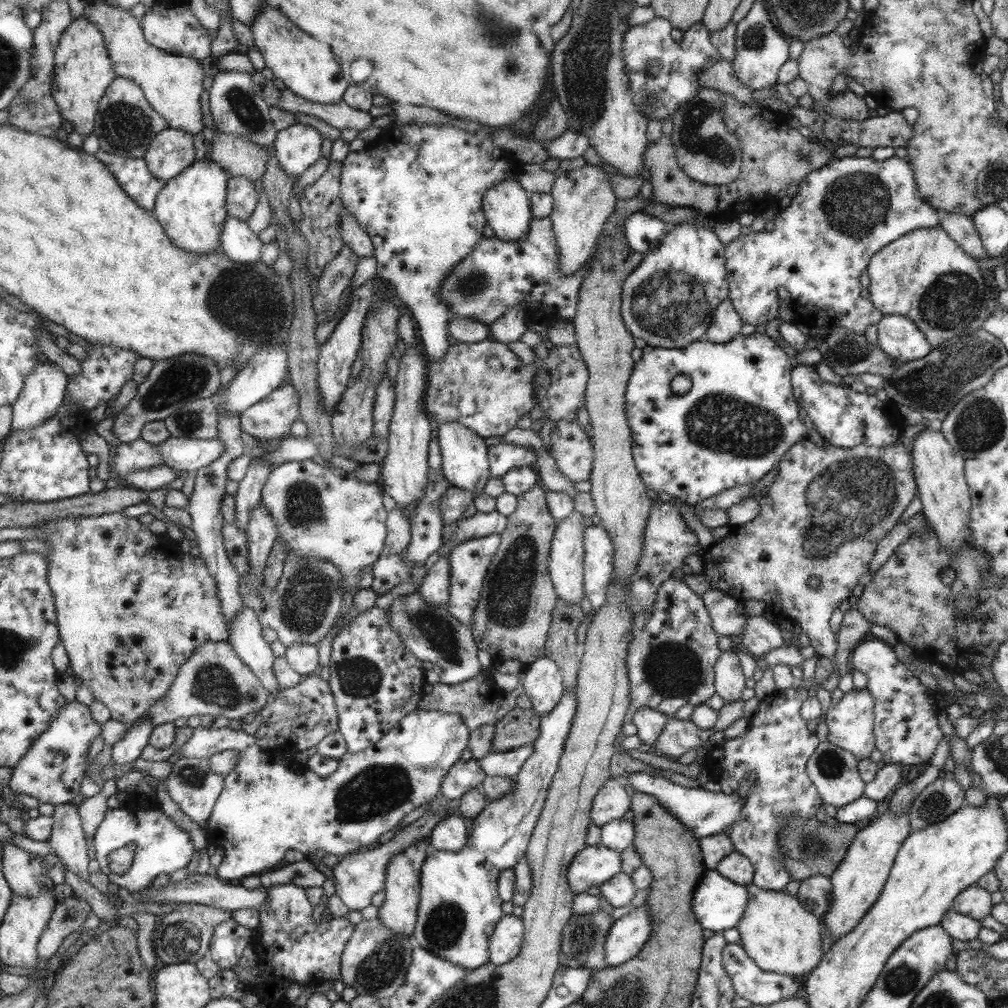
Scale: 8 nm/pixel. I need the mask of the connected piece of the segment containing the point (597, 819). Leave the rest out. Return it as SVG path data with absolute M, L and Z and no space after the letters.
M611 777L592 798L591 824L603 826L611 820L622 818L629 809L627 792Z

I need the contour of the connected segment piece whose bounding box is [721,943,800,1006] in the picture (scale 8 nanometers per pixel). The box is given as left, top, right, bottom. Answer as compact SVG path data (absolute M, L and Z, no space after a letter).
M725 944L723 951L721 951L721 965L729 977L735 995L748 1000L752 1005L767 1006L781 1000L787 1000L797 996L800 988L797 980L791 976L761 971L739 944Z

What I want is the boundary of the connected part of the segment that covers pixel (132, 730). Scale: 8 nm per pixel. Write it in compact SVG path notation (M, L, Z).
M135 719L129 727L129 734L125 734L119 743L113 746L113 764L129 764L139 758L141 750L147 746L149 736L153 731L149 719Z

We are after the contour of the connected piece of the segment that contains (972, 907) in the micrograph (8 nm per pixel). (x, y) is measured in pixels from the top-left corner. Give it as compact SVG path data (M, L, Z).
M974 883L971 887L965 888L964 891L961 891L956 896L949 910L980 921L987 914L991 914L993 906L994 904L990 899L990 892L979 888L979 885Z

